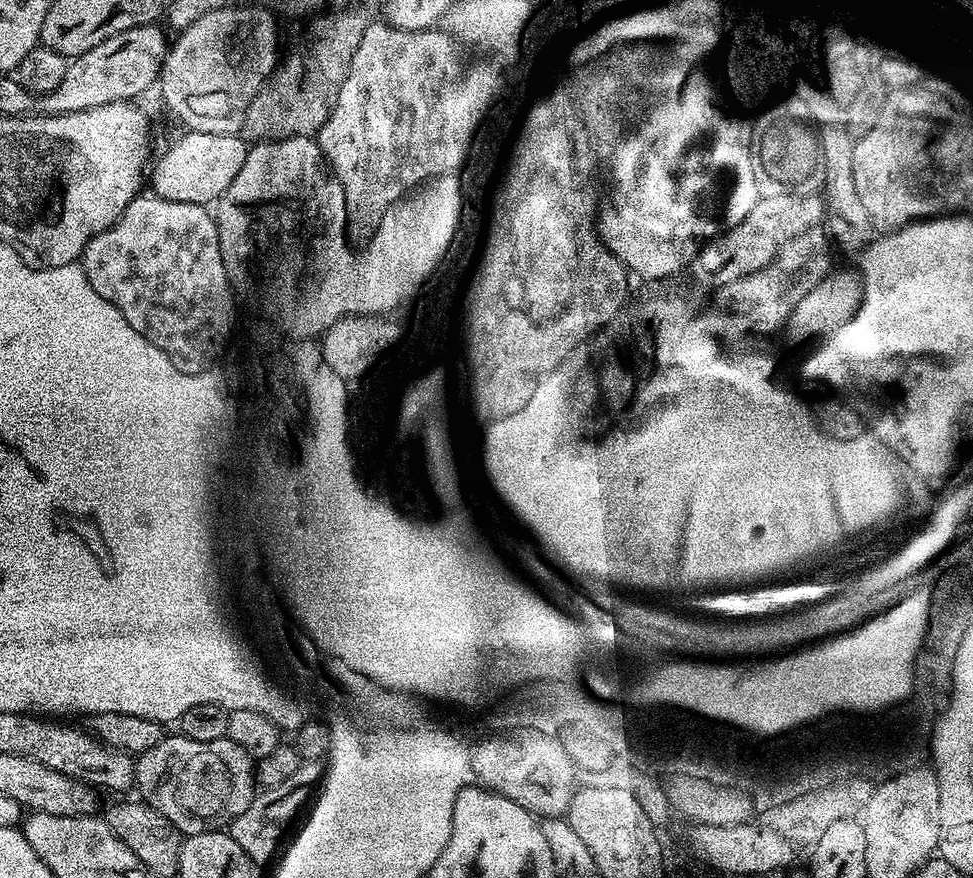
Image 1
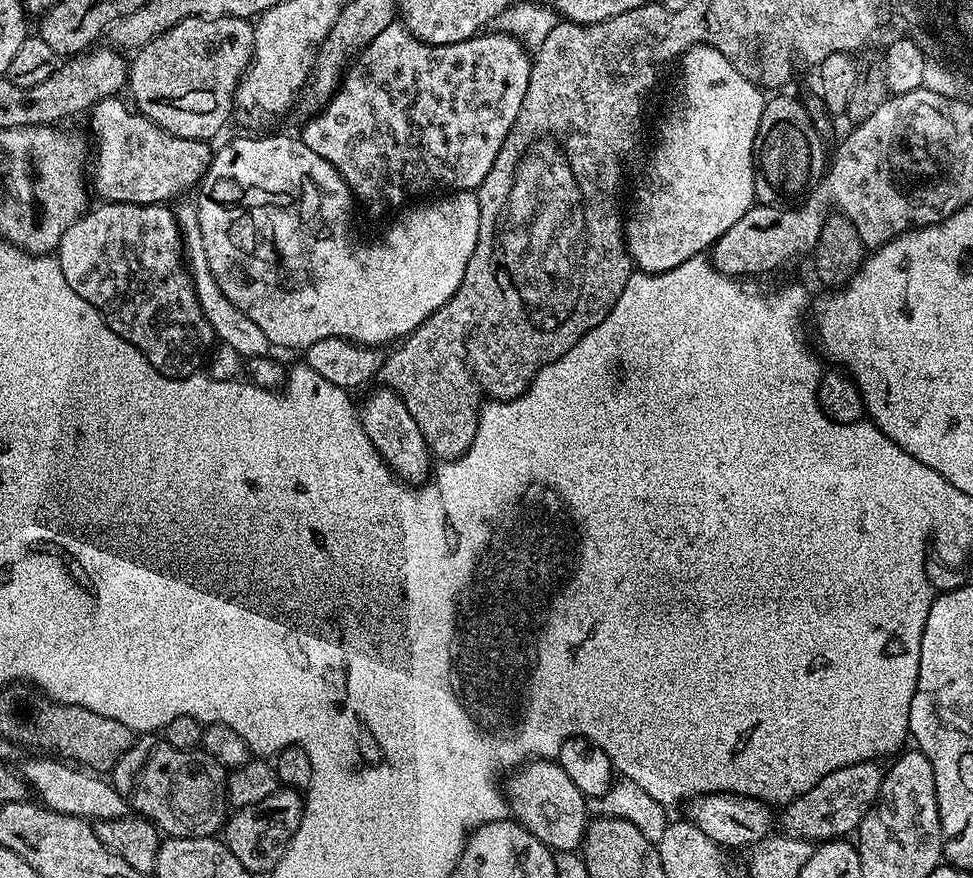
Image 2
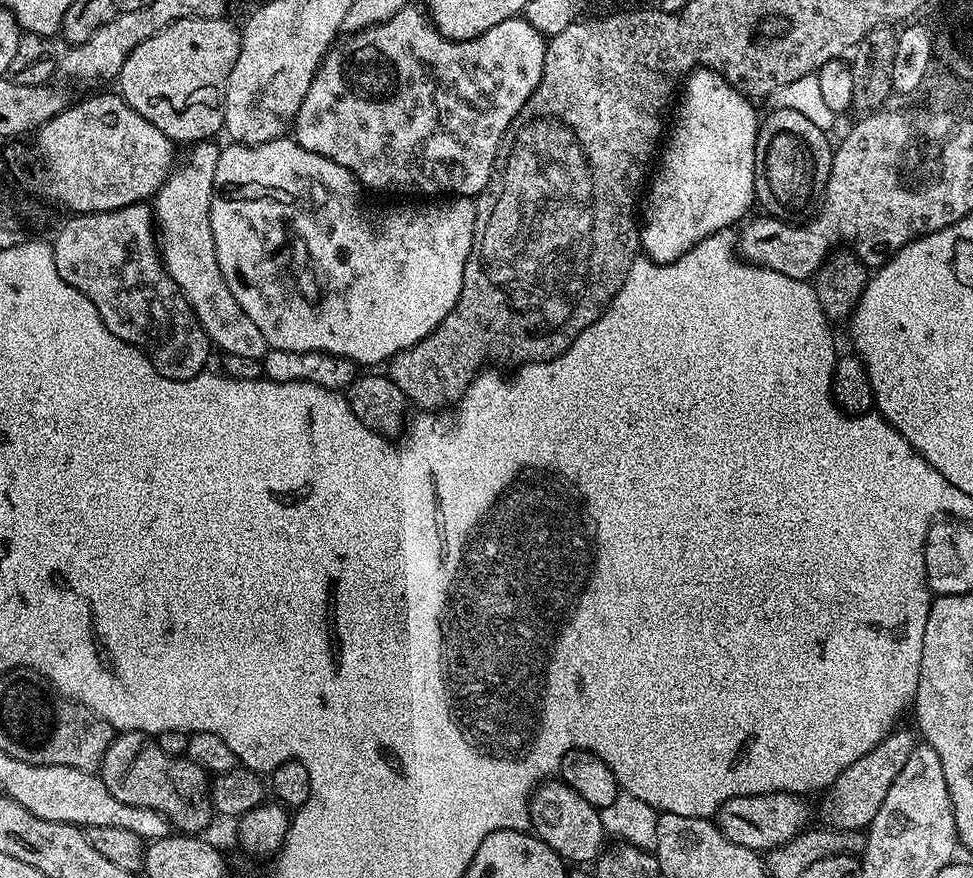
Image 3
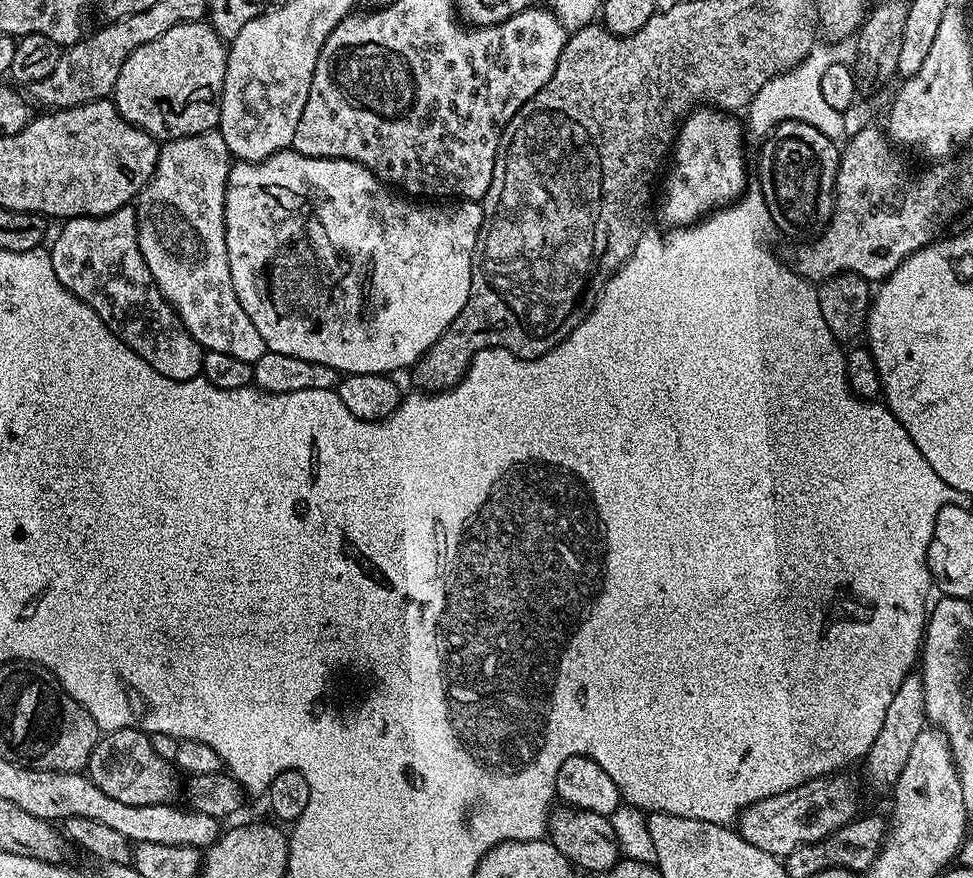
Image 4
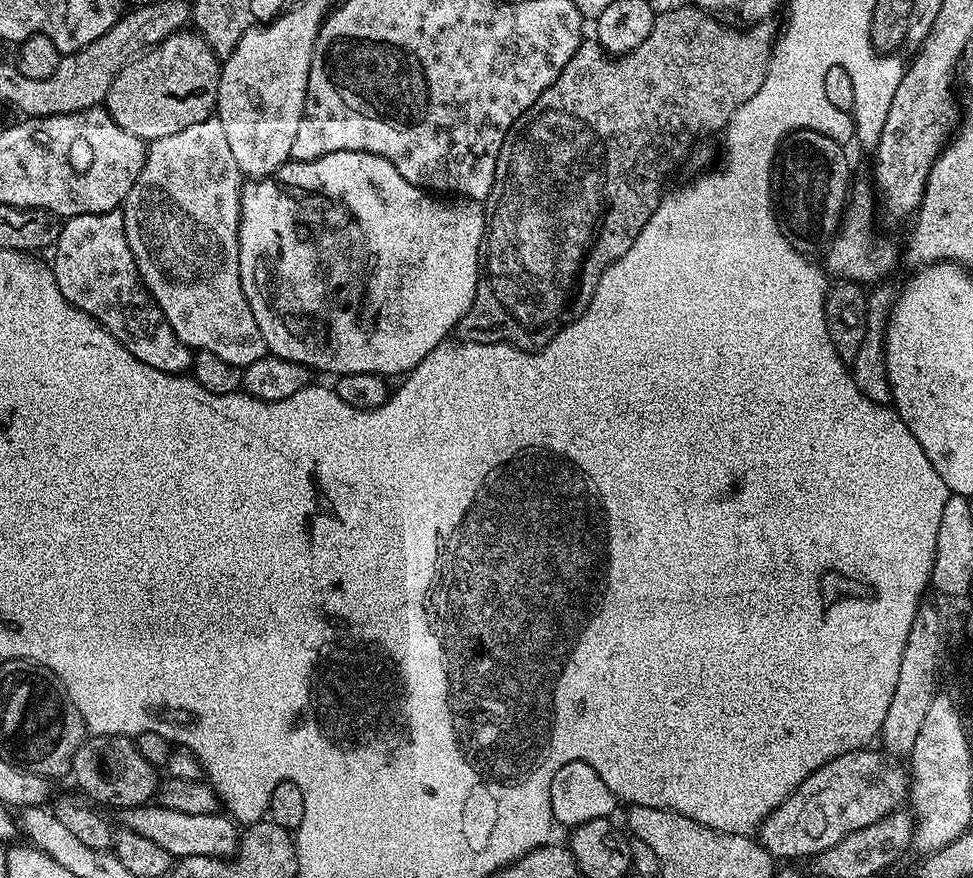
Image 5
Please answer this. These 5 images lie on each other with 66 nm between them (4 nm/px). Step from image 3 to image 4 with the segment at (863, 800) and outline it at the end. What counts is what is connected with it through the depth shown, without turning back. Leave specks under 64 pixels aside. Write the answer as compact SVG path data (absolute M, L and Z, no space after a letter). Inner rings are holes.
M910 674L904 679L902 686L898 686L898 694L894 694L886 710L886 722L882 722L882 730L878 730L874 746L870 746L868 755L862 761L864 772L874 787L888 790L895 785L902 770L906 770L906 762L910 762L910 749L918 734L925 730L927 718L924 681L919 675Z

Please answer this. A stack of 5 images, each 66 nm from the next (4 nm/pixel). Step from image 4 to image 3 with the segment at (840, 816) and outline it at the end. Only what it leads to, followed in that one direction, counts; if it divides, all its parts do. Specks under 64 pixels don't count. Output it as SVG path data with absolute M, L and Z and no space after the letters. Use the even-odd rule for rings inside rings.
M771 792L757 796L739 796L730 798L720 807L714 817L714 823L720 833L730 842L738 842L738 846L746 846L750 850L767 854L772 849L790 842L809 827L812 812L803 795L794 792Z

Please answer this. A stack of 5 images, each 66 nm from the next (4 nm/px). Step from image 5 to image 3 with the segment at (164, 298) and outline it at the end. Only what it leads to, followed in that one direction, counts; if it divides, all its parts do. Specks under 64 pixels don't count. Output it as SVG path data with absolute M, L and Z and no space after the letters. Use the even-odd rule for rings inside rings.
M211 139L193 143L188 157L173 167L166 182L155 194L150 207L154 227L158 233L160 259L164 268L182 290L186 302L194 310L198 322L206 330L209 341L221 349L221 353L242 358L260 360L269 351L262 330L246 318L242 306L230 294L222 270L218 270L218 254L214 246L214 230L210 230L210 202L216 186L216 171L221 145Z

